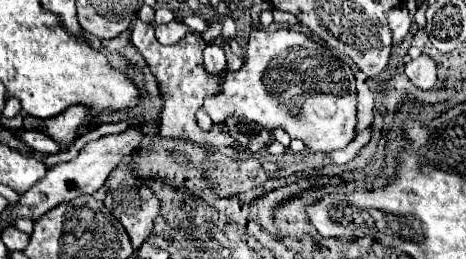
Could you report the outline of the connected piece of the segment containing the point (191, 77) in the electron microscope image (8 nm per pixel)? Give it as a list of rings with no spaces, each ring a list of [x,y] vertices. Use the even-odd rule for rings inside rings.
[[[139,19],[133,25],[133,33],[131,33],[131,43],[137,47],[137,51],[145,57],[147,67],[151,69],[151,73],[159,79],[161,91],[165,93],[163,97],[163,111],[161,111],[161,135],[163,137],[175,137],[175,139],[187,139],[187,141],[197,141],[201,145],[211,145],[211,147],[241,147],[231,135],[226,126],[215,124],[209,133],[201,131],[197,127],[195,121],[195,113],[199,111],[199,107],[203,105],[203,99],[209,95],[217,95],[223,91],[221,83],[223,83],[223,71],[219,71],[217,75],[211,75],[205,65],[203,65],[203,49],[205,49],[205,41],[201,39],[199,33],[191,35],[187,33],[181,41],[175,45],[161,45],[154,36],[154,27],[149,23],[141,23]]]

